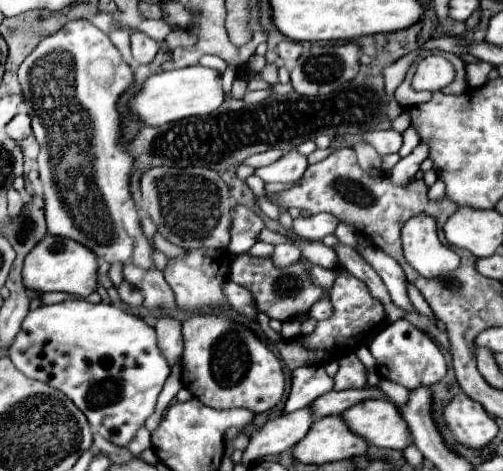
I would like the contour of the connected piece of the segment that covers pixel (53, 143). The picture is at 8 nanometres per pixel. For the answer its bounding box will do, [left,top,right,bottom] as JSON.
[19,20,175,312]

